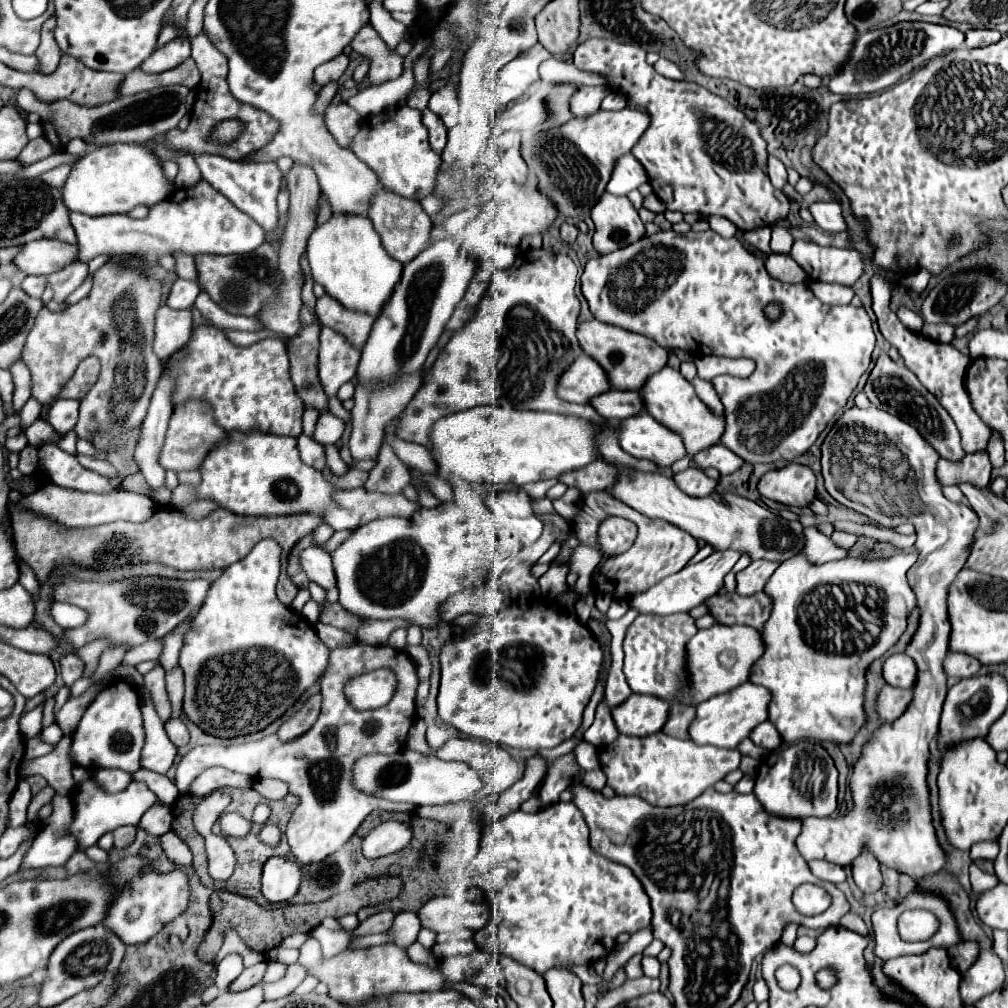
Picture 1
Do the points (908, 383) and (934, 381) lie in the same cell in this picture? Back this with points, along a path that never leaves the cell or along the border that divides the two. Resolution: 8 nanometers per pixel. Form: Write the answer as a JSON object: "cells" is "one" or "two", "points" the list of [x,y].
{"cells":"two","points":[[902,362],[908,370],[911,370],[918,377],[918,380],[928,389],[928,392],[931,392],[938,399],[938,402],[950,414],[959,430]]}

